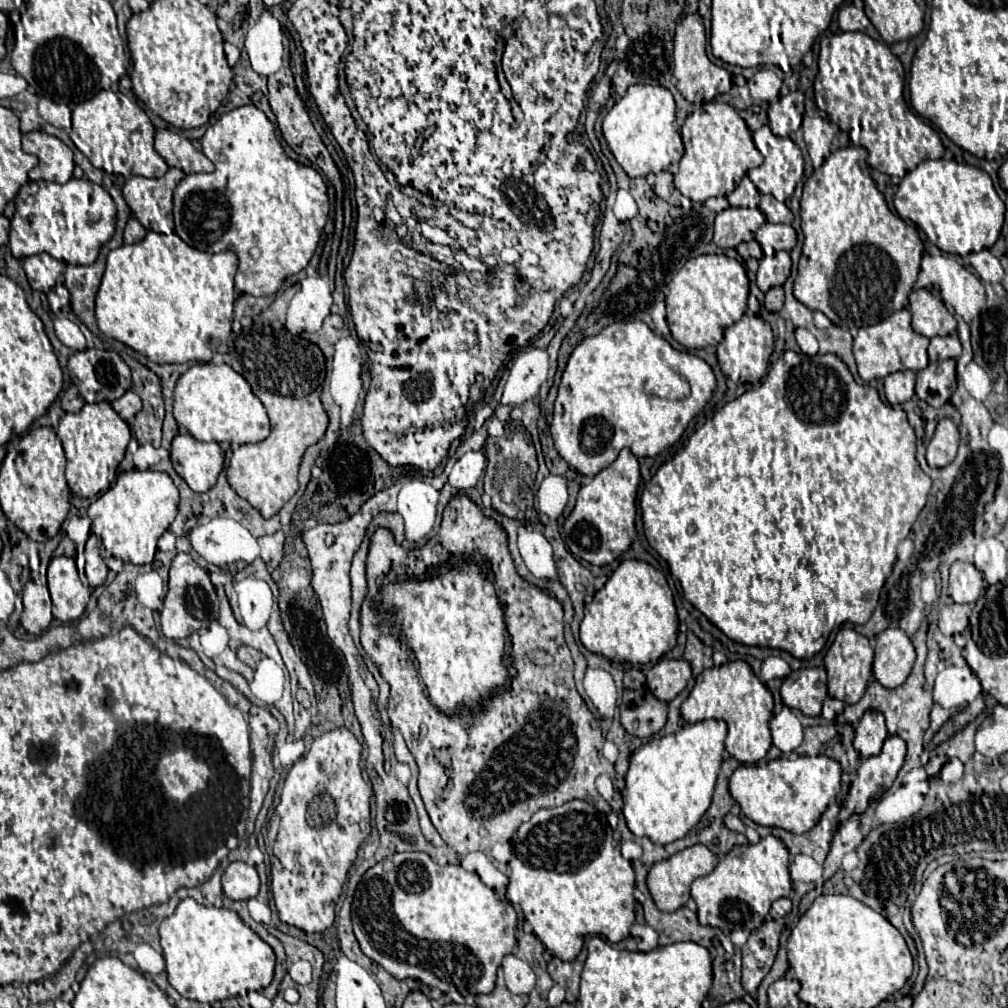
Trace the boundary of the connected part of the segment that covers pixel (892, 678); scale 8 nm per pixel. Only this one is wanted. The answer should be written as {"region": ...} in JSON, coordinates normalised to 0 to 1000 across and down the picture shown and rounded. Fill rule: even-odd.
{"region":[[[880,624],[868,632],[866,672],[880,684],[888,684],[898,678],[908,656],[908,644],[892,624]]]}

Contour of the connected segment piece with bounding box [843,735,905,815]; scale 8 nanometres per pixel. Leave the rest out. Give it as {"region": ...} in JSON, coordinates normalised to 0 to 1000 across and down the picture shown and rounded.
{"region":[[[890,729],[880,731],[872,749],[854,755],[850,771],[836,793],[836,801],[842,803],[844,809],[856,809],[862,801],[862,795],[886,779],[892,763],[896,761],[896,753],[898,735]]]}

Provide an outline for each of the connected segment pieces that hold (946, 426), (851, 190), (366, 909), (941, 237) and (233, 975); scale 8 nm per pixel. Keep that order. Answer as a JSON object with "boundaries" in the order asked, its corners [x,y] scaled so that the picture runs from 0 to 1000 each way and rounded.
{"boundaries":[[[[934,416],[930,420],[928,432],[920,441],[920,459],[922,463],[938,463],[949,451],[951,441],[951,428],[943,416]]],[[[836,146],[826,150],[818,162],[799,180],[795,195],[795,227],[797,247],[787,283],[789,297],[799,305],[818,311],[824,320],[840,326],[854,326],[884,314],[888,309],[900,305],[900,295],[910,279],[916,241],[908,225],[902,225],[894,215],[886,213],[878,195],[870,189],[862,166],[858,162],[860,150],[856,146]]],[[[390,846],[388,850],[376,854],[374,858],[370,858],[368,862],[362,864],[360,868],[360,874],[354,878],[354,884],[352,884],[352,890],[350,890],[350,902],[348,902],[348,910],[350,910],[350,926],[358,938],[358,943],[370,951],[372,955],[376,955],[384,965],[388,965],[392,971],[414,971],[418,973],[420,977],[424,979],[430,979],[430,981],[438,981],[439,985],[443,985],[443,981],[449,977],[453,979],[453,983],[457,987],[483,987],[489,983],[491,979],[491,967],[493,967],[493,961],[499,953],[501,947],[505,947],[509,943],[509,939],[512,938],[511,922],[513,920],[513,906],[505,898],[493,892],[491,884],[481,880],[475,872],[473,866],[465,866],[461,864],[457,858],[434,858],[428,854],[428,850],[424,846]]],[[[920,158],[912,162],[908,170],[900,172],[892,182],[892,188],[886,195],[886,203],[896,217],[904,217],[920,233],[920,237],[928,241],[934,249],[953,253],[953,255],[965,249],[981,247],[991,237],[995,215],[997,215],[997,203],[987,191],[987,186],[979,172],[969,166],[953,164],[947,160],[939,160],[939,158],[930,158],[930,160]]],[[[182,892],[174,906],[158,918],[168,975],[184,991],[213,995],[227,989],[243,990],[248,983],[261,983],[273,961],[271,941],[251,926],[233,904],[203,900],[193,892]]]]}

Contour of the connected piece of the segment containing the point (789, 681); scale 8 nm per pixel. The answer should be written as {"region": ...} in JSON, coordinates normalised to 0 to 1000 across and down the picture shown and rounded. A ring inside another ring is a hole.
{"region":[[[793,664],[787,666],[775,680],[775,693],[781,701],[795,705],[797,709],[811,711],[814,707],[816,693],[820,691],[818,664]]]}

